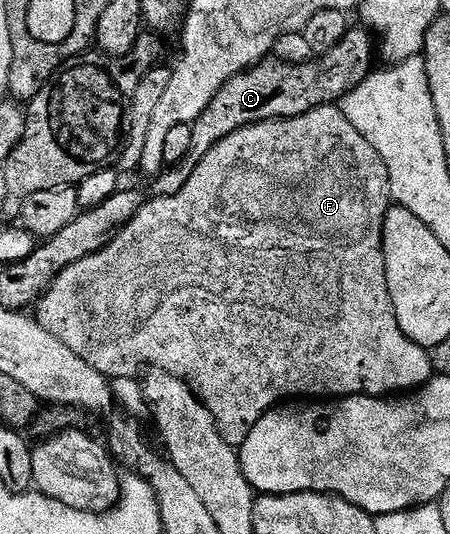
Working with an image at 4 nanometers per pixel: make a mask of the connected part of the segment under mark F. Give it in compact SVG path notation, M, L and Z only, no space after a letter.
M322 105L287 121L250 125L214 145L201 159L193 175L189 175L189 183L185 183L180 193L148 200L105 248L73 263L73 267L65 267L65 271L53 279L51 286L39 298L33 316L42 329L65 343L73 355L85 359L85 363L89 363L89 367L93 367L93 371L102 377L138 378L148 367L154 367L187 382L200 403L211 412L221 439L238 447L245 443L256 423L284 399L403 395L431 380L430 352L413 343L413 339L401 331L401 323L397 323L397 315L393 311L393 299L389 299L383 254L383 224L392 204L385 159L381 159L381 155L377 155L377 151L373 151L373 146L366 141L365 135L361 135L361 131L357 131L357 127L345 119L342 108Z

